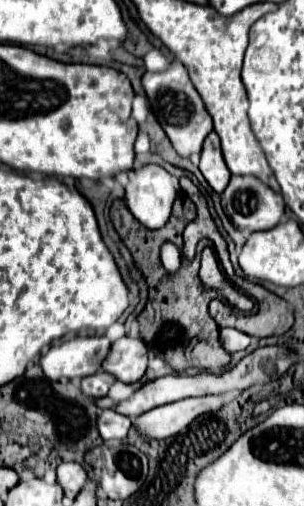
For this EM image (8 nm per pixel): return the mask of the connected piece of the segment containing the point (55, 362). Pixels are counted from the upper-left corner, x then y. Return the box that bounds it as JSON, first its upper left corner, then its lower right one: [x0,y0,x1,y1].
[41,337,111,381]

